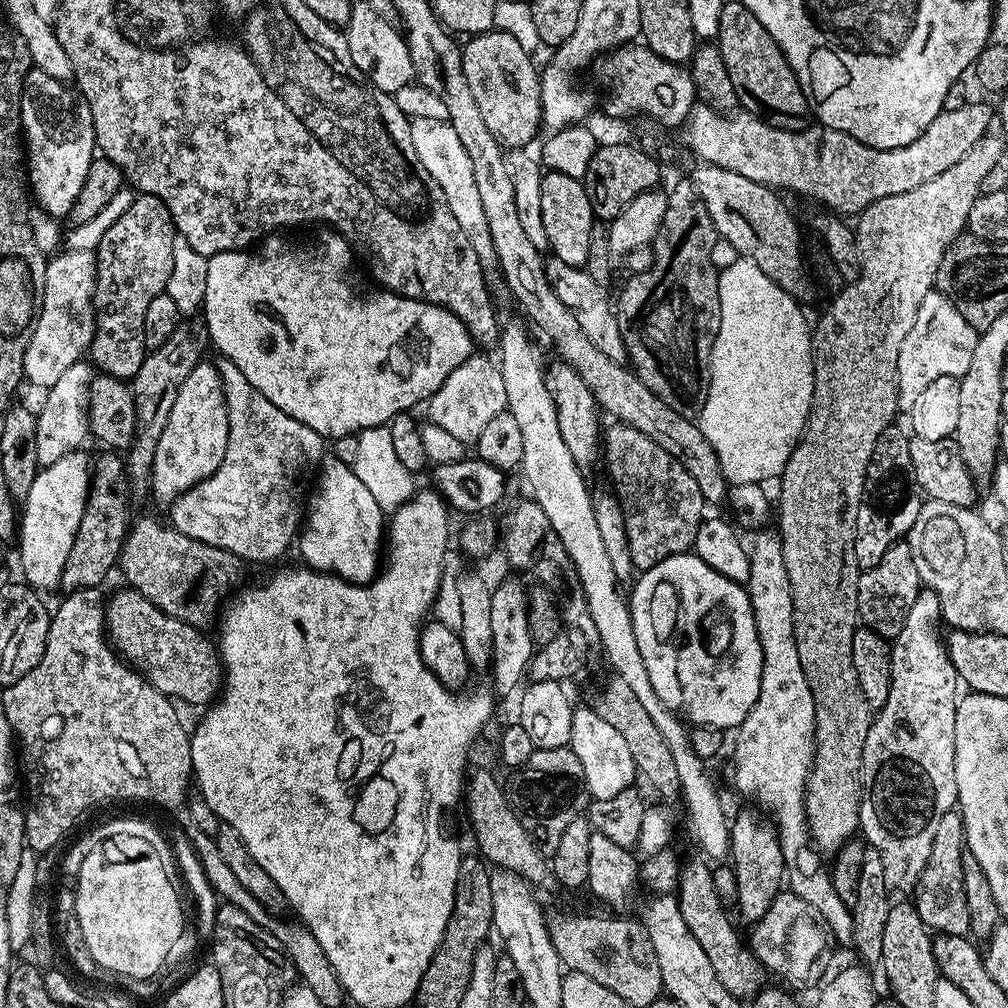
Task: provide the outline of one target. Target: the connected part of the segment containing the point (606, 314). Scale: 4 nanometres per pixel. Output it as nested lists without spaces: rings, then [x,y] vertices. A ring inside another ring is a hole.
[[[552,258],[545,263],[544,269],[548,280],[552,283],[554,294],[558,294],[558,298],[564,303],[566,310],[570,310],[570,314],[574,314],[574,319],[578,322],[578,326],[582,326],[586,338],[590,338],[590,343],[597,350],[602,350],[602,354],[606,354],[606,358],[624,364],[628,360],[628,351],[622,339],[620,329],[622,321],[613,301],[612,304],[608,301],[609,289],[603,284],[594,282],[594,278],[590,278],[587,267],[566,266],[566,262]]]

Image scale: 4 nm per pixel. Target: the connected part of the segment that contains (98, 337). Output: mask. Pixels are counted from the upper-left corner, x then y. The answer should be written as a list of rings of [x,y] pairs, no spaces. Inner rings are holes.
[[[140,194],[130,210],[126,210],[126,214],[122,214],[122,218],[118,218],[110,230],[106,230],[102,242],[97,246],[94,253],[96,333],[92,336],[90,360],[103,375],[128,382],[142,366],[146,355],[146,306],[150,306],[159,292],[167,289],[177,234],[170,210],[166,210],[166,202],[157,196]]]

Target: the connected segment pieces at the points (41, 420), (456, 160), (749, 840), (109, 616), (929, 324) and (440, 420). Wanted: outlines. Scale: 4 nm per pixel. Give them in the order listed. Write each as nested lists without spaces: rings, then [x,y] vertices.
[[[77,362],[70,366],[70,370],[66,370],[66,374],[62,374],[62,378],[58,378],[58,382],[54,382],[52,388],[47,389],[44,409],[38,412],[34,441],[34,451],[40,462],[51,462],[77,451],[81,447],[80,443],[89,439],[88,388],[93,377],[91,363]]]
[[[418,118],[409,123],[408,129],[414,142],[414,154],[418,154],[418,162],[422,162],[430,178],[442,186],[442,194],[446,194],[446,206],[450,206],[450,214],[454,214],[458,226],[462,226],[462,234],[466,234],[470,246],[474,246],[474,254],[478,254],[480,265],[485,270],[495,269],[494,242],[490,242],[486,213],[482,211],[478,186],[474,186],[474,166],[470,166],[470,154],[466,154],[466,146],[462,146],[458,134],[454,134],[454,126],[447,120]]]
[[[759,811],[740,812],[731,821],[731,853],[730,866],[734,870],[734,878],[738,882],[738,898],[734,905],[735,911],[740,911],[740,916],[748,926],[756,923],[766,914],[770,908],[770,902],[782,890],[782,885],[786,880],[786,865],[784,855],[781,852],[780,837],[776,835],[776,829]]]
[[[127,586],[121,588],[121,592],[116,592],[113,596],[107,597],[104,610],[106,635],[113,649],[137,672],[143,674],[163,696],[167,696],[176,702],[185,700],[188,704],[211,705],[219,697],[224,682],[224,665],[220,663],[217,645],[213,641],[211,644],[204,637],[205,633],[201,629],[192,624],[187,624],[185,620],[168,616],[135,588]]]
[[[928,292],[926,298],[922,298],[922,306],[918,306],[918,318],[914,318],[914,326],[910,326],[902,350],[898,350],[897,409],[904,414],[911,413],[914,402],[930,382],[943,376],[964,376],[974,359],[974,346],[978,346],[977,330],[962,318],[962,314],[958,314],[958,306],[954,306],[945,292]]]
[[[473,354],[466,362],[462,362],[462,366],[458,366],[458,370],[454,370],[454,374],[450,374],[450,378],[446,378],[446,382],[442,382],[440,389],[426,401],[427,419],[446,430],[447,433],[454,434],[467,446],[475,445],[478,434],[482,434],[482,429],[490,423],[494,414],[505,411],[507,406],[505,383],[499,367],[479,354]]]

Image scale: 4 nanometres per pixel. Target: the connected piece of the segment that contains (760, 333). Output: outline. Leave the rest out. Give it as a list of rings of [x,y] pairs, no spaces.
[[[739,258],[732,266],[719,269],[718,272],[718,294],[720,295],[720,325],[716,341],[712,347],[712,359],[708,374],[708,396],[698,413],[698,423],[702,434],[714,446],[718,454],[718,462],[722,466],[722,474],[729,485],[740,483],[756,483],[763,485],[766,480],[779,477],[784,471],[786,462],[790,458],[793,448],[796,447],[807,423],[808,411],[812,409],[812,365],[814,363],[814,336],[810,331],[810,324],[804,321],[804,312],[799,308],[797,297],[792,296],[786,290],[782,290],[758,266],[753,260]]]

